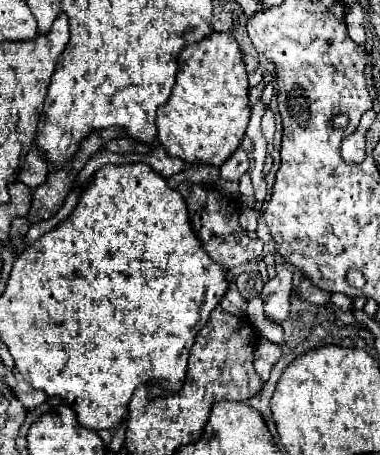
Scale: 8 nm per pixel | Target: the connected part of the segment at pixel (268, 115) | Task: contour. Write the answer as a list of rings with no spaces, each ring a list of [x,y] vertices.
[[[267,108],[265,114],[263,114],[263,120],[261,120],[261,130],[263,130],[263,138],[267,142],[273,140],[273,132],[275,132],[275,116],[273,112]]]

